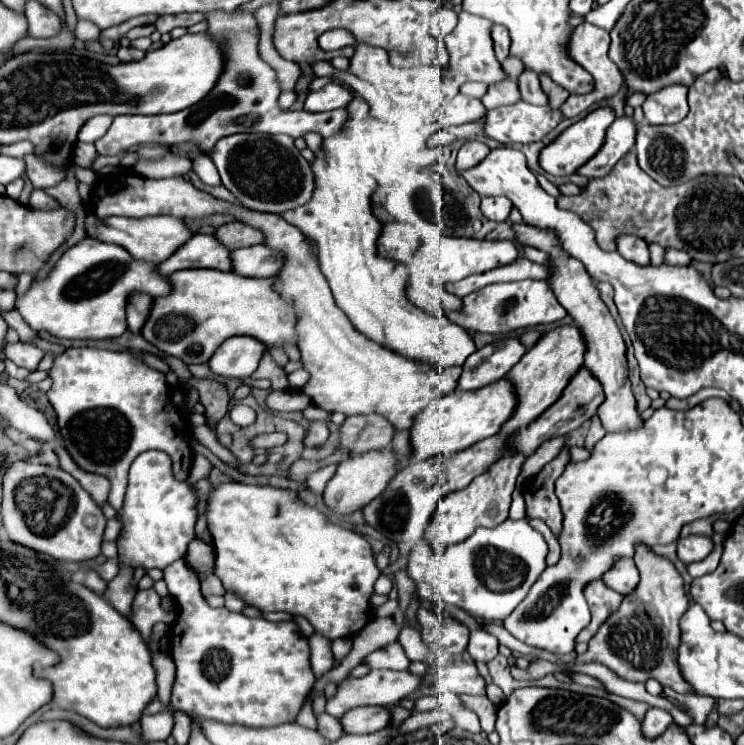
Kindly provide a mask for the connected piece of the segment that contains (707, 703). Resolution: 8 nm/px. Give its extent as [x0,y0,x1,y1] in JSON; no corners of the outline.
[665,687,715,725]

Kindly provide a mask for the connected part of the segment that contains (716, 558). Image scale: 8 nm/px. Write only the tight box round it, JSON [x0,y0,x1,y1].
[687,544,723,577]

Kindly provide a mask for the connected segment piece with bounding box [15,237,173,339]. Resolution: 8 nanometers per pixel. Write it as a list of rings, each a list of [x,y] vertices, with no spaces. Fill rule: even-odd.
[[[83,239],[63,253],[45,281],[33,281],[31,289],[15,303],[35,331],[49,331],[65,339],[111,339],[127,329],[125,309],[133,293],[147,293],[153,299],[171,293],[169,277],[157,271],[155,263],[139,261],[115,243]]]

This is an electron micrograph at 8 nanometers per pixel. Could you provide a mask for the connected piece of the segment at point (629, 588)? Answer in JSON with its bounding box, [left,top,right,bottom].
[603,559,639,597]

